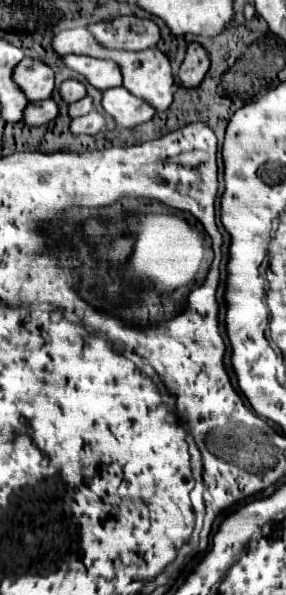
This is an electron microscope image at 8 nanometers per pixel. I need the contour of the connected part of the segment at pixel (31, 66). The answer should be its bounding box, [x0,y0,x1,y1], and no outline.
[16,57,54,101]

